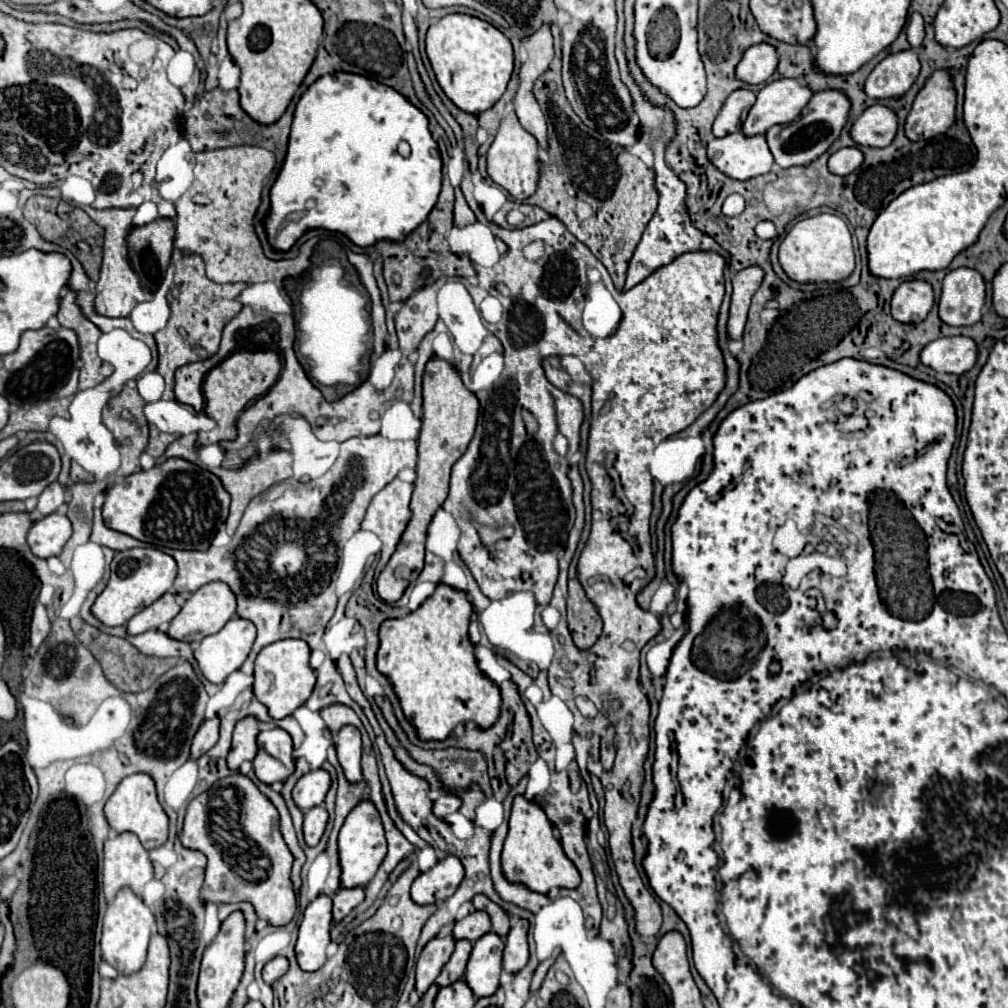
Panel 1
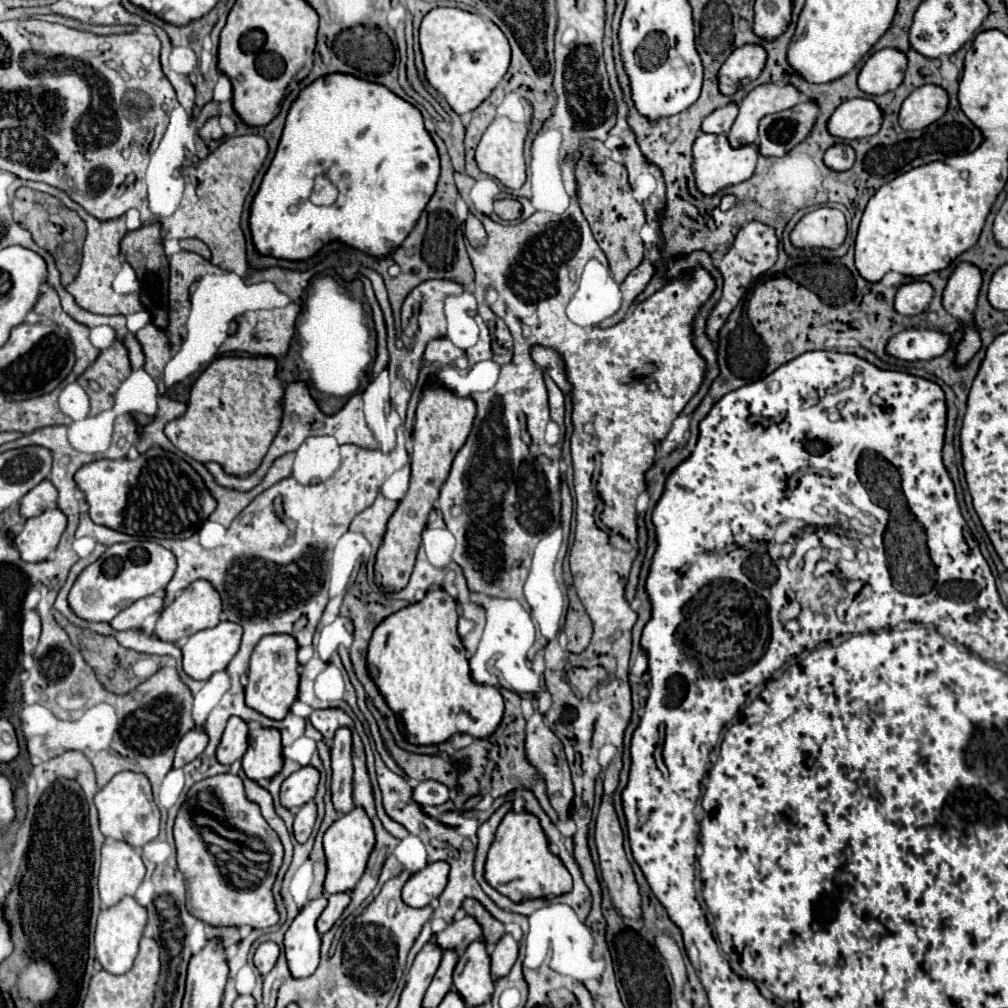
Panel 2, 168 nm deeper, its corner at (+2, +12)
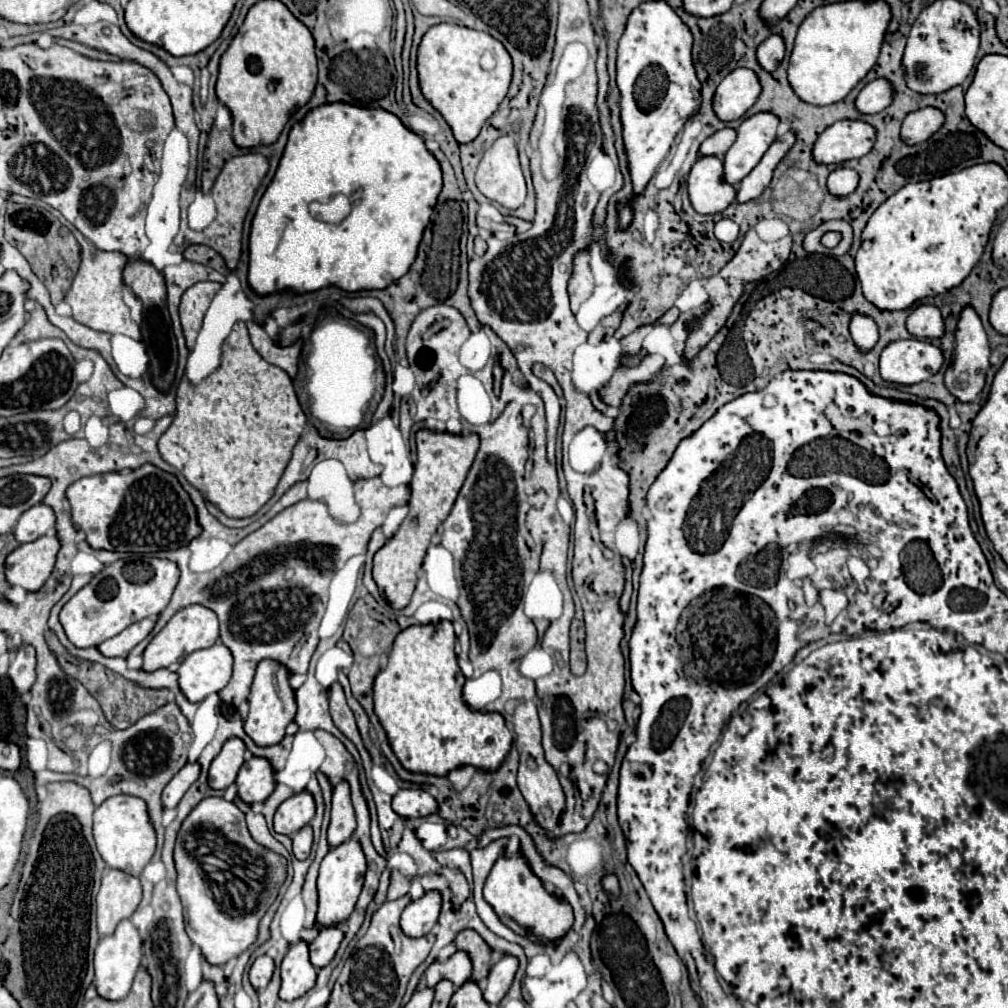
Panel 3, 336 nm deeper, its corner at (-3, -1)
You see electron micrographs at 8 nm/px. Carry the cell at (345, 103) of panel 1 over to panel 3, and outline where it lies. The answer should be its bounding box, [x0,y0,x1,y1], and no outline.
[248,101,442,295]

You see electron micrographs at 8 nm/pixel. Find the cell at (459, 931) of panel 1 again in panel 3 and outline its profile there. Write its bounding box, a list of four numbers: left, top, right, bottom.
[424,949,472,987]

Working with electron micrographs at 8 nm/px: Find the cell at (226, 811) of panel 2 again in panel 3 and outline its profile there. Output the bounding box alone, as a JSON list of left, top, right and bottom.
[174,797,286,965]

